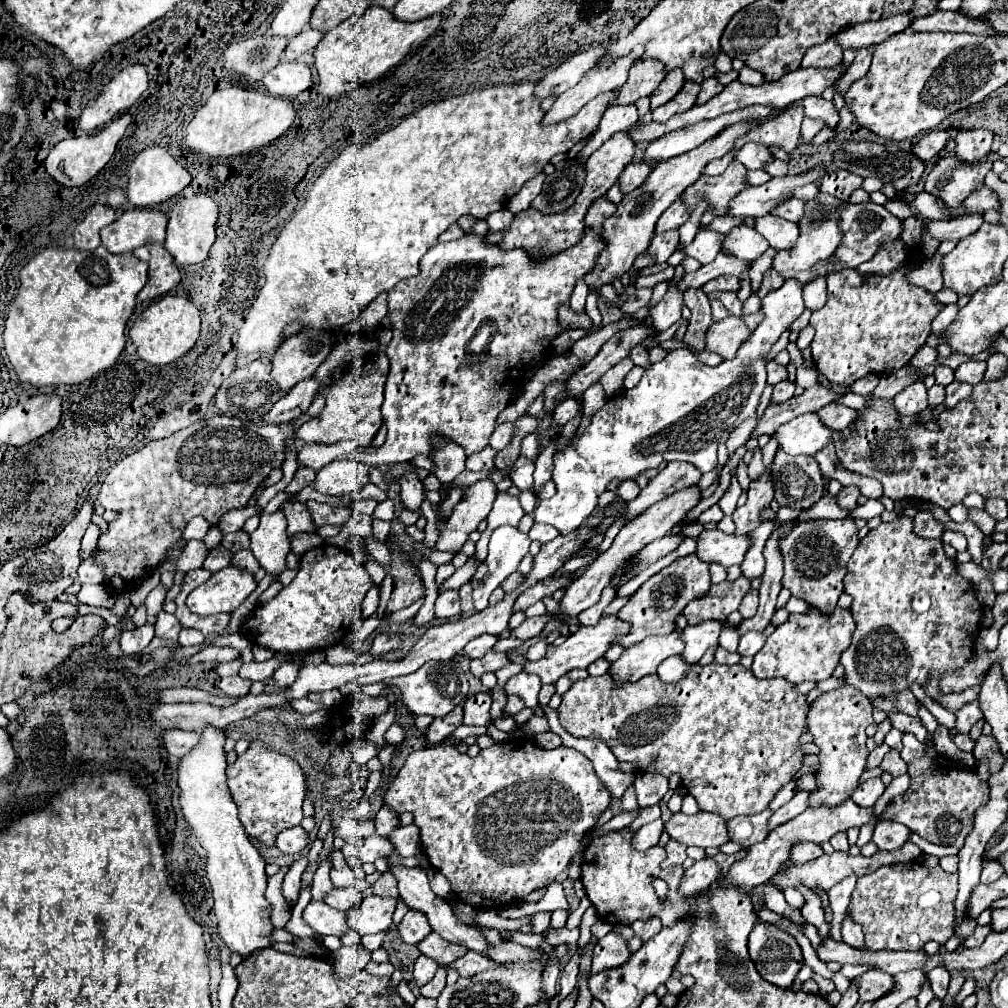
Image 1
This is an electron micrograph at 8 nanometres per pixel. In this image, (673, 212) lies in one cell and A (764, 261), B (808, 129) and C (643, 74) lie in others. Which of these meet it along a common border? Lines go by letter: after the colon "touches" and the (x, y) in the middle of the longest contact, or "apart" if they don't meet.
A: apart
B: apart
C: apart

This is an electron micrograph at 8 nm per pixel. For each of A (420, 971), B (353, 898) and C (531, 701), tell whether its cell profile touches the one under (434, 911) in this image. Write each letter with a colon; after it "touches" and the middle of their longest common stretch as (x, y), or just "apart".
A: apart
B: apart
C: apart

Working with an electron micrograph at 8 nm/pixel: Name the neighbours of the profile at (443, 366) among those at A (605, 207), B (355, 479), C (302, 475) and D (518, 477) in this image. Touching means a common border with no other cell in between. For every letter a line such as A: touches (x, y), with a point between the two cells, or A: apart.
A: touches (593, 228)
B: touches (346, 459)
C: touches (309, 467)
D: apart

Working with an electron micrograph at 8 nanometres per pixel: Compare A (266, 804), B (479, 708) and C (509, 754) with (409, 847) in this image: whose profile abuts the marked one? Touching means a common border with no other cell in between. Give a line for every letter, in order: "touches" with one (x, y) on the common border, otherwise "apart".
A: apart
B: apart
C: touches (419, 835)

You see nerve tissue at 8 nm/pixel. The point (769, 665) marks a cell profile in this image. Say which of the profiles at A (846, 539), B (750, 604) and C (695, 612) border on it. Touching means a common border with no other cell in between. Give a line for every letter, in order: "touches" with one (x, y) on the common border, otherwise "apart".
A: touches (821, 610)
B: apart
C: apart

